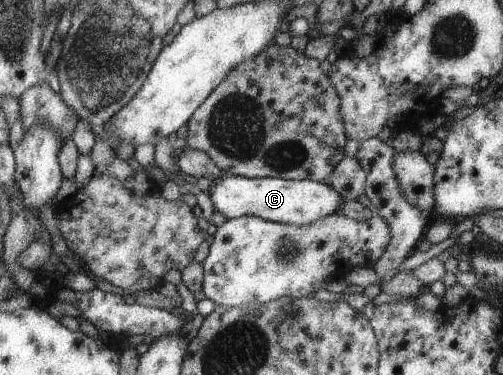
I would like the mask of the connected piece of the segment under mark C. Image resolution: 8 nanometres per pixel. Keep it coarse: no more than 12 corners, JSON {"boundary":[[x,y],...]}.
{"boundary":[[222,176],[208,193],[227,219],[307,225],[343,198],[310,179]]}

